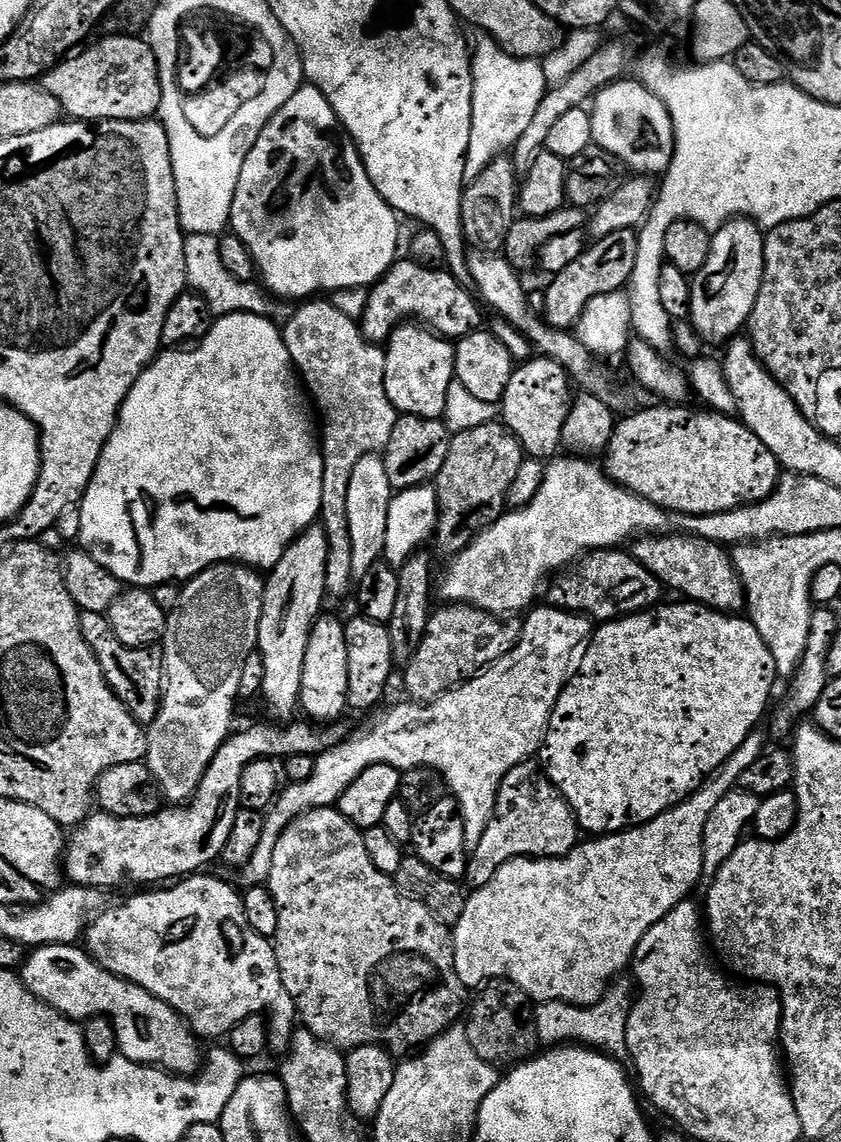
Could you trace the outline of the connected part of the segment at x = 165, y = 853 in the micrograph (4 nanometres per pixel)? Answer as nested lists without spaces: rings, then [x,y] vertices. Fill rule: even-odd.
[[[288,722],[283,726],[271,723],[256,724],[241,732],[233,731],[228,740],[222,742],[218,754],[214,754],[198,790],[186,806],[168,806],[154,816],[130,818],[97,811],[83,820],[67,837],[66,851],[62,856],[63,875],[67,879],[69,876],[73,885],[82,888],[113,890],[127,884],[160,886],[199,873],[207,869],[204,868],[207,864],[217,863],[230,838],[234,818],[238,818],[242,807],[242,770],[246,770],[250,762],[298,754],[315,758],[335,747],[346,736],[346,732],[336,728],[340,726],[313,726],[308,722]]]

